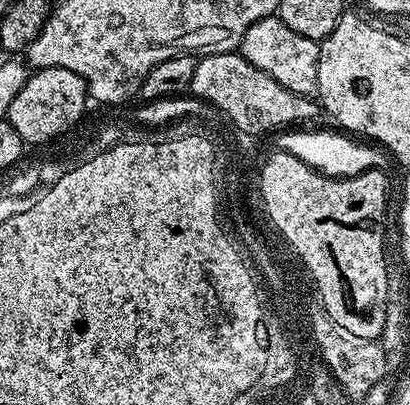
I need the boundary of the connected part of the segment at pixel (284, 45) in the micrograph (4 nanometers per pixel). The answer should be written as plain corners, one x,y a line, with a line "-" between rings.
277,16
262,18
243,32
240,39
240,53
256,68
260,68
272,80
294,94
314,96
318,92
318,48
319,43
292,32

